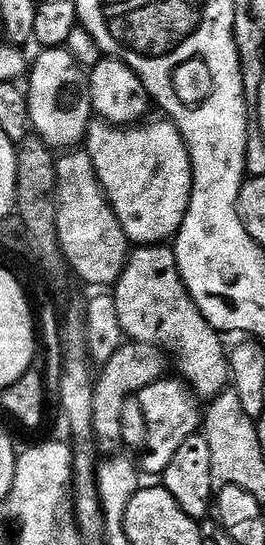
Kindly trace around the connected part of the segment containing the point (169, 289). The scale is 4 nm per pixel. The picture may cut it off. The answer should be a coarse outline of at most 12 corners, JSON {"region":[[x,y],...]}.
{"region":[[131,248],[112,286],[129,340],[157,345],[203,397],[227,388],[219,330],[173,248]]}

